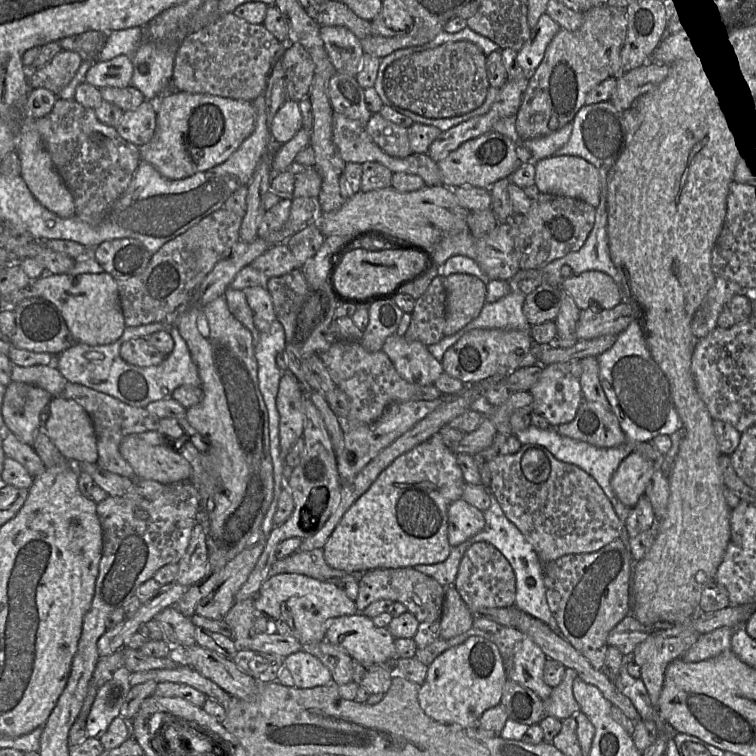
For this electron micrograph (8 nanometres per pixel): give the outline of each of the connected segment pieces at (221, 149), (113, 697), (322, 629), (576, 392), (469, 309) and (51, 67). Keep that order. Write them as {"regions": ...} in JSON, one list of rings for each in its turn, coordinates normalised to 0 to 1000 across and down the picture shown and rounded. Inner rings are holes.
{"regions":[[[[235,120],[201,134],[208,147],[205,176],[196,189],[184,194],[185,210],[225,238],[247,235],[298,214],[337,168],[333,134]]],[[[164,880],[130,911],[114,952],[115,975],[131,976],[147,955],[160,946],[161,934],[173,913],[173,888]]],[[[394,758],[356,762],[345,774],[335,798],[340,810],[358,821],[362,836],[389,843],[401,856],[430,847],[438,819],[476,811],[470,796],[446,774]]],[[[751,479],[718,484],[710,505],[700,516],[705,524],[705,545],[718,550],[730,565],[755,558],[772,529],[767,501],[755,492]]],[[[601,361],[586,366],[590,384],[587,444],[595,444],[628,422],[643,401],[644,376],[626,362]]],[[[79,67],[60,87],[45,94],[37,91],[40,118],[56,115],[75,127],[95,106],[110,81],[110,74],[102,69]]]]}

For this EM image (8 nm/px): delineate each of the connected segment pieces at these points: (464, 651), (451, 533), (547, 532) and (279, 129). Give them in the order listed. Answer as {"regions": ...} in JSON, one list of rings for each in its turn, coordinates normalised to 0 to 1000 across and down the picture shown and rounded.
{"regions":[[[[622,841],[612,851],[583,864],[567,881],[553,914],[557,938],[573,952],[611,962],[632,960],[635,947],[663,930],[671,894],[656,852],[636,841]]],[[[608,659],[593,672],[593,717],[597,724],[622,713],[642,697],[640,679]]],[[[694,587],[690,589],[687,597],[681,601],[660,602],[647,611],[647,622],[649,626],[649,640],[647,649],[656,657],[668,683],[688,701],[697,717],[705,722],[706,729],[717,745],[729,743],[751,733],[788,730],[811,714],[817,713],[824,705],[827,693],[824,693],[817,685],[807,661],[788,635],[765,616],[735,607],[722,593],[716,589]]],[[[378,132],[366,147],[356,168],[361,183],[370,190],[382,188],[399,169],[399,152],[396,136]]]]}

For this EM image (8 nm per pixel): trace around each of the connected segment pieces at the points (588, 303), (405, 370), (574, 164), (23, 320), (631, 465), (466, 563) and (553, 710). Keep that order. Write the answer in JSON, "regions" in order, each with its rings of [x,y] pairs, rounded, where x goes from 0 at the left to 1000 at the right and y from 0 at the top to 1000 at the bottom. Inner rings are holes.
{"regions":[[[[790,357],[747,366],[738,380],[754,389],[769,410],[808,409],[824,398],[815,372]]],[[[521,442],[511,448],[504,464],[513,471],[526,495],[541,507],[571,509],[587,493],[583,478],[554,451],[537,450],[534,444]]],[[[754,205],[728,206],[708,217],[709,243],[714,255],[762,262],[788,275],[794,267],[794,238],[787,220],[778,213]]],[[[37,394],[15,407],[21,427],[20,439],[12,447],[17,460],[77,471],[102,454],[91,439],[82,415],[67,399],[57,394]]],[[[836,597],[811,626],[808,643],[816,659],[829,671],[837,672],[852,655],[865,619],[857,607]]],[[[630,717],[612,734],[607,746],[601,776],[623,810],[639,804],[681,802],[683,766],[668,735],[651,720]]],[[[749,884],[739,906],[730,911],[721,926],[721,944],[745,952],[759,948],[767,940],[767,934],[758,918],[758,902],[765,896],[759,885]]]]}

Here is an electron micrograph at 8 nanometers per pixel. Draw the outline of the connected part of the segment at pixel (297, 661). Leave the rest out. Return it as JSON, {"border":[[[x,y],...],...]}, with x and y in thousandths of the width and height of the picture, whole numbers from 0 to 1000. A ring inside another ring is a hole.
{"border":[[[402,858],[377,869],[376,881],[384,888],[393,910],[429,907],[439,901],[435,885]]]}

